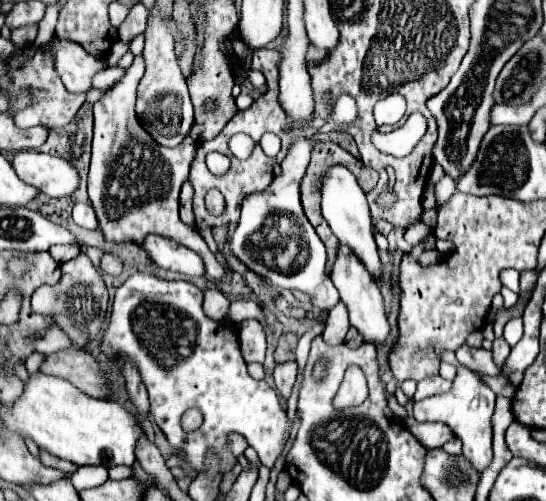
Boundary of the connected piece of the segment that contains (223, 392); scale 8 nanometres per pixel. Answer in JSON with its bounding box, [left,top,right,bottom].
[101,273,289,475]

